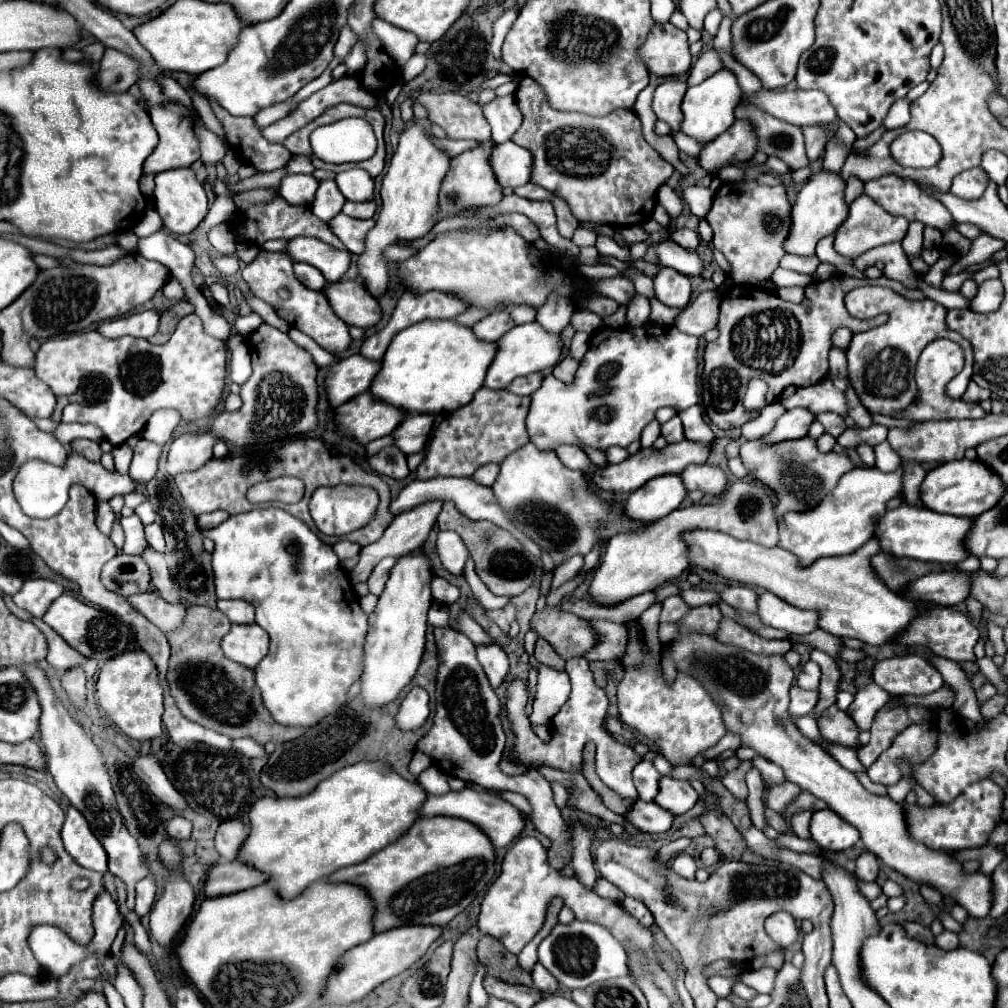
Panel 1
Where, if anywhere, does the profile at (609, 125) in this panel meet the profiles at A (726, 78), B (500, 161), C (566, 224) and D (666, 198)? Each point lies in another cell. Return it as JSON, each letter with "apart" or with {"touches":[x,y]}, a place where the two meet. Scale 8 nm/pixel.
{"A":"apart","B":{"touches":[530,153]},"C":{"touches":[568,206]},"D":{"touches":[657,191]}}

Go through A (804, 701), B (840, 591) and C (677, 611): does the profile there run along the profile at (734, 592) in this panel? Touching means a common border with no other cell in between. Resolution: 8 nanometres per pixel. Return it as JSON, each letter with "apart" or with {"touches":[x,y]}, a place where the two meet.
{"A":"apart","B":{"touches":[741,584]},"C":"apart"}

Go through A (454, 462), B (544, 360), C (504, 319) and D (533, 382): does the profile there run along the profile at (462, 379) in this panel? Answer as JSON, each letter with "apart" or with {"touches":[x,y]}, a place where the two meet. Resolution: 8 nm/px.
{"A":{"touches":[466,404]},"B":{"touches":[490,364]},"C":{"touches":[481,337]},"D":"apart"}

